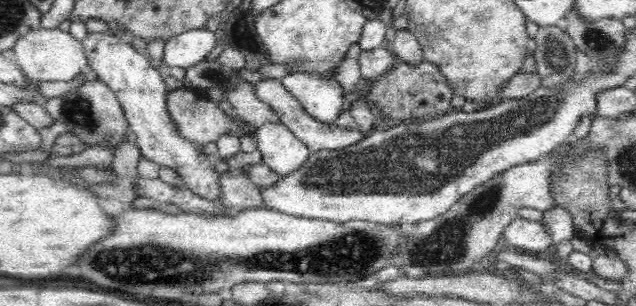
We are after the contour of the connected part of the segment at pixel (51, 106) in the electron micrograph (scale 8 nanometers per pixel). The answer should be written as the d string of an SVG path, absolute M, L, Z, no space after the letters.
M96 78L86 80L84 84L80 84L78 88L60 98L47 98L45 109L54 120L65 124L86 146L103 144L109 146L114 153L118 144L126 140L126 135L129 134L128 119L120 101L107 84Z

